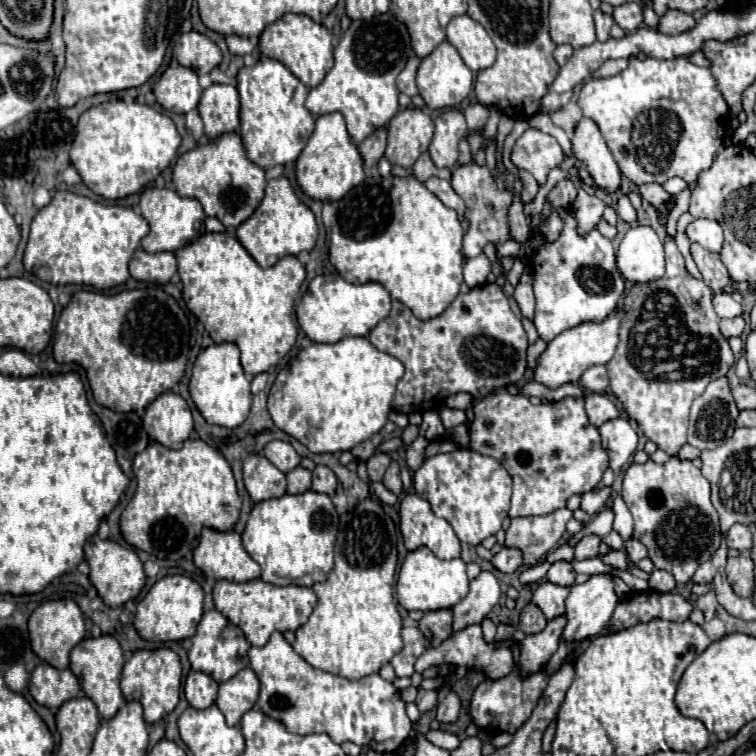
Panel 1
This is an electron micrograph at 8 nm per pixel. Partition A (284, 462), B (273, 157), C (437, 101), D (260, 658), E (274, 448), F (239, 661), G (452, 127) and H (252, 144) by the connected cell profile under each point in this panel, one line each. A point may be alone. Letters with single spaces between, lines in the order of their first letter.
A E
B H
C
D
F
G

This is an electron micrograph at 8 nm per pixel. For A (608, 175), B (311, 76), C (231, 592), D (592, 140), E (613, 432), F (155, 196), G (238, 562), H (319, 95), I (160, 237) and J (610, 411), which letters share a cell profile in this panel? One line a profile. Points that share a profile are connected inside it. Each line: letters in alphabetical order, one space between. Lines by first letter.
A D
B
C
E
F I
G
H
J

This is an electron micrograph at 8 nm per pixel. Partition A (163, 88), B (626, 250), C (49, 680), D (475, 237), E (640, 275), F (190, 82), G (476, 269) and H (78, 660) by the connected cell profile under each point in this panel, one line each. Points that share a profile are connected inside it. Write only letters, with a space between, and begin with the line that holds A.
A F
B E
C
D
G
H

